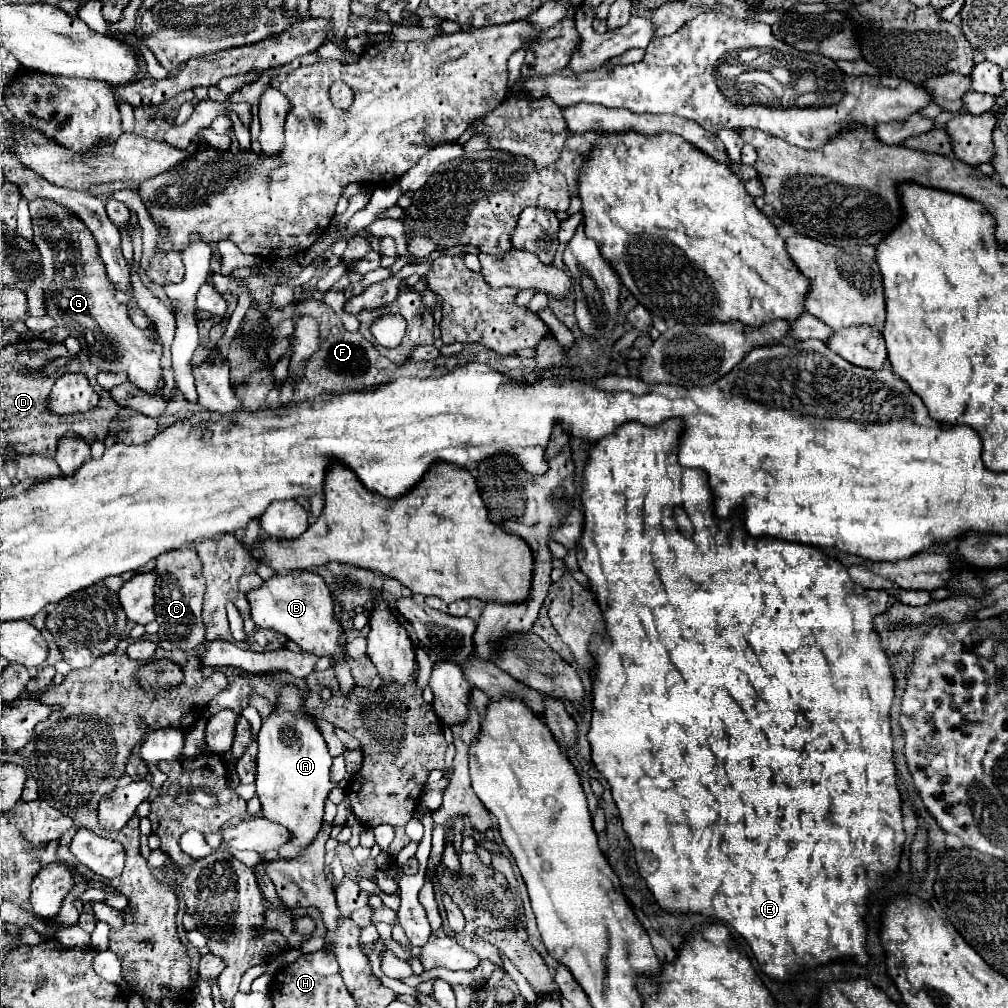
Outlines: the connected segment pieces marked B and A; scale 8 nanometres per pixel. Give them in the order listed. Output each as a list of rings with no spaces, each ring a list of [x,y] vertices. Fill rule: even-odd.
[[[294,570],[282,576],[278,574],[266,580],[260,588],[246,594],[246,598],[252,608],[252,620],[258,626],[286,634],[306,652],[332,658],[332,670],[344,696],[348,696],[356,688],[354,676],[350,674],[350,668],[344,662],[346,642],[340,642],[344,628],[334,620],[334,600],[330,596],[330,588],[326,586],[320,574],[308,570]]]
[[[282,684],[278,690],[278,706],[262,722],[258,732],[258,770],[256,796],[262,804],[262,814],[270,822],[278,822],[290,832],[290,840],[278,848],[282,860],[302,856],[306,846],[314,842],[324,816],[324,802],[332,792],[330,782],[332,756],[318,728],[308,720],[298,686]]]

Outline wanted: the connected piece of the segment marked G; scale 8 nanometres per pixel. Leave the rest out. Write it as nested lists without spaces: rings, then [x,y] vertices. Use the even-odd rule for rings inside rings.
[[[50,200],[32,202],[30,216],[34,224],[34,244],[42,254],[42,288],[48,296],[46,312],[56,320],[56,328],[44,332],[42,338],[62,342],[64,338],[74,336],[98,370],[128,372],[134,386],[152,394],[158,392],[158,380],[162,378],[162,344],[150,340],[148,330],[136,328],[130,322],[126,306],[114,300],[114,286],[106,276],[106,268],[90,230],[82,226],[74,214]]]

